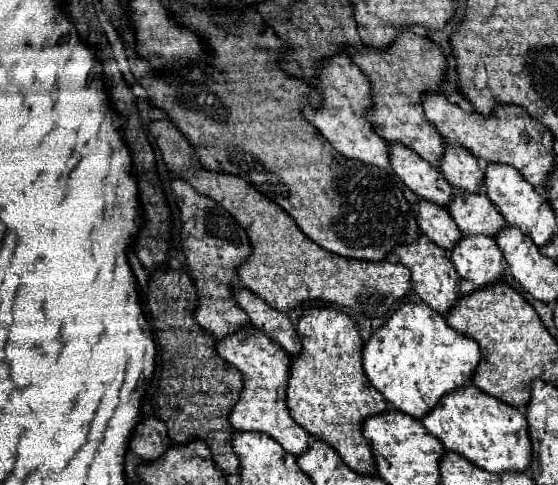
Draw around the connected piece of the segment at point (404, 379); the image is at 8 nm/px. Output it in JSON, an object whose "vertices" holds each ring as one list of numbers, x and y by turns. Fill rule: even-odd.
{"vertices":[[423,302,401,304,363,344,363,370,367,380,383,394,389,406,417,420,433,410,443,394,471,384,479,358,477,342,453,330,439,312]]}

